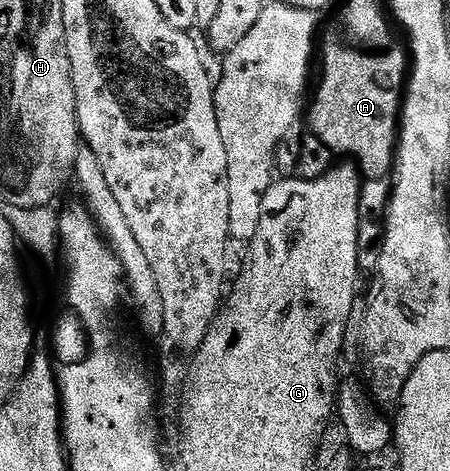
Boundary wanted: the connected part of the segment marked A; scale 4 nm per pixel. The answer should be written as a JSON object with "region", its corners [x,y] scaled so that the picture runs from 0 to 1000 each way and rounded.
{"region":[[[733,85],[733,102],[711,102],[716,163],[698,195],[698,214],[687,214],[687,278],[702,295],[736,316],[742,327],[764,323],[800,359],[813,382],[856,382],[878,363],[880,316],[889,295],[889,240],[898,219],[898,189],[907,176],[907,110],[867,110],[867,119],[796,119],[796,110],[769,110]]]}

